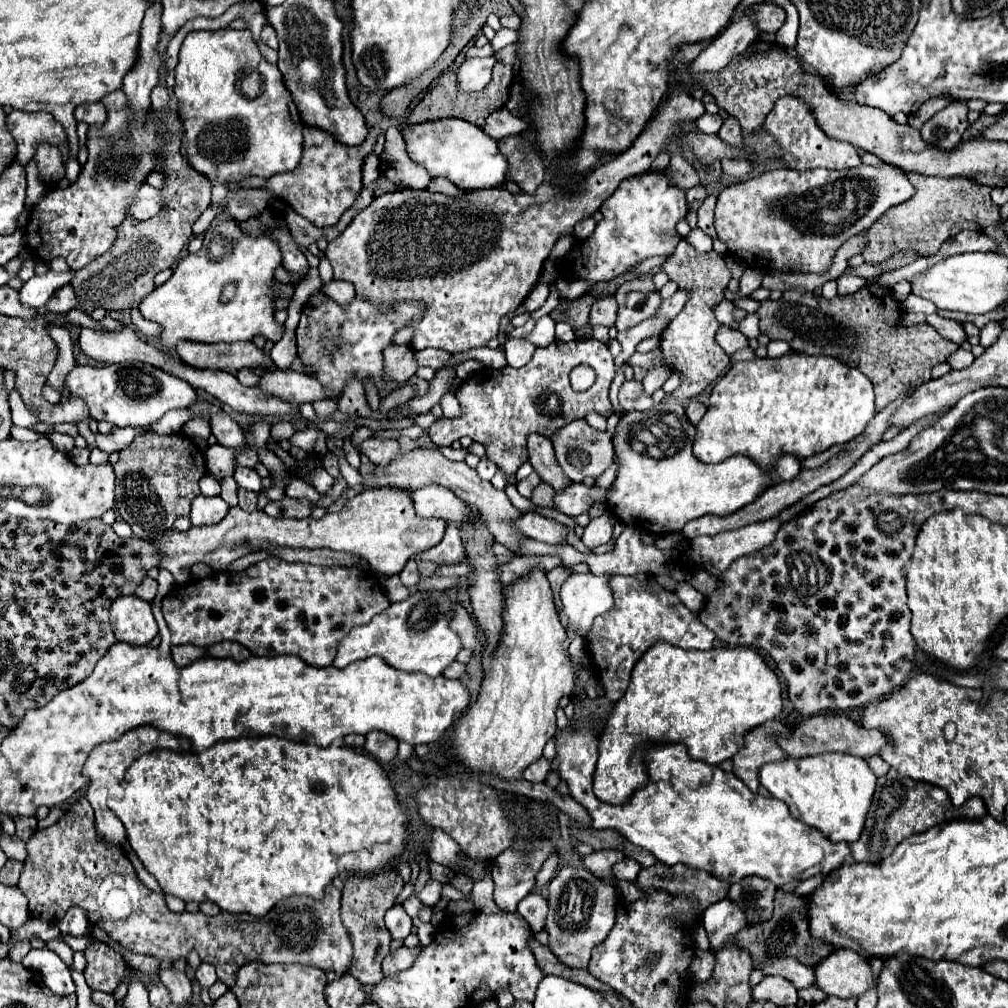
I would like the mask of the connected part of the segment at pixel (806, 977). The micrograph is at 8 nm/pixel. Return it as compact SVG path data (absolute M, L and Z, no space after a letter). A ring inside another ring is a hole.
M783 957L779 961L771 961L771 963L753 961L753 969L763 971L765 975L781 975L787 981L791 981L797 989L805 989L805 987L813 985L813 969L799 963L795 957Z

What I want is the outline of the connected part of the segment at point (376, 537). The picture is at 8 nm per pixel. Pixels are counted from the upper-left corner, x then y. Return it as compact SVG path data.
M375 487L357 493L341 511L327 513L321 519L275 519L263 511L247 513L241 507L231 507L225 515L225 521L217 525L191 527L189 531L169 529L161 533L153 545L161 557L159 569L171 571L177 583L189 581L187 573L195 563L207 563L211 569L223 571L231 561L255 553L265 545L293 549L329 547L335 551L347 551L367 559L375 573L397 575L413 555L437 545L445 527L447 521L417 517L409 489Z

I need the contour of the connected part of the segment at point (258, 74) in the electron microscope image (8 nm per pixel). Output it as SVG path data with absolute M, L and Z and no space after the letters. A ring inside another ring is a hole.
M219 29L219 31L193 31L193 33L189 33L185 37L183 45L181 45L181 51L179 51L179 63L175 67L173 93L177 97L179 117L183 121L183 129L185 129L185 137L187 137L187 161L195 171L205 175L207 179L217 179L217 181L225 181L225 183L241 181L241 179L247 179L247 177L267 177L269 179L277 173L287 173L287 171L293 171L297 167L301 153L303 153L303 121L299 117L297 107L293 109L291 93L283 85L283 77L281 77L279 69L259 53L249 29L243 29L243 31Z

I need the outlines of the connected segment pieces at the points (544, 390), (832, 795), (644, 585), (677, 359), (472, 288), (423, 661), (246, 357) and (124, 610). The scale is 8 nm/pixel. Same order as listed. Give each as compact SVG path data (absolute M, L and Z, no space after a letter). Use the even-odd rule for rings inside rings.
M555 339L549 347L539 347L533 355L533 359L525 365L525 367L503 367L503 369L489 369L483 367L481 371L475 371L473 375L467 377L467 381L463 381L459 385L459 389L455 391L455 397L459 399L461 405L461 415L453 417L453 419L437 419L431 427L429 427L429 437L431 441L439 447L439 445L451 445L453 441L459 441L461 437L471 437L477 443L483 443L487 447L487 457L507 475L515 475L517 469L527 461L527 437L531 433L539 433L543 437L553 437L557 429L561 429L563 425L567 425L569 421L577 421L577 419L585 419L589 411L597 411L603 417L611 415L611 401L609 401L609 385L613 381L615 375L615 361L613 355L609 353L607 345L597 341L597 339L573 339L569 343ZM577 365L589 365L595 369L597 373L597 381L587 389L587 391L573 391L571 383L569 383L569 373L577 367Z
M823 753L767 763L759 769L759 781L775 799L787 803L793 817L819 829L829 841L853 843L861 835L877 777L861 757L847 753Z
M615 575L611 577L611 589L615 597L613 609L595 617L591 629L587 631L587 649L593 657L593 663L599 667L607 699L619 701L625 695L635 663L655 641L667 641L683 649L713 647L715 633L709 631L699 621L697 613L689 611L673 591L663 589L653 575Z
M685 239L679 241L675 253L661 265L661 269L669 275L671 281L677 281L681 289L691 291L691 297L683 307L683 311L661 333L661 349L667 359L667 367L681 371L685 375L683 383L679 385L679 389L673 391L673 395L685 401L699 395L709 383L721 377L727 369L729 359L723 353L723 349L717 347L715 343L715 331L719 329L719 323L713 315L713 307L723 299L723 289L731 279L731 271L727 269L723 255L715 251L699 253Z
M673 93L651 125L637 137L637 141L617 155L611 163L597 167L579 187L579 193L563 195L549 183L543 183L533 195L513 195L503 187L463 191L461 197L443 193L431 193L429 189L399 189L375 197L373 203L363 209L347 229L327 245L327 259L333 265L333 279L355 285L357 297L371 301L379 313L387 313L395 303L421 301L425 315L411 323L413 339L411 349L443 349L447 353L461 353L473 347L485 347L489 339L497 337L499 319L509 311L515 311L539 281L541 265L549 257L555 241L563 235L571 235L577 221L591 217L601 203L617 189L617 185L633 175L649 171L653 159L669 143L673 133L679 133L685 125L695 123L705 113L699 99L687 93Z
M417 591L405 601L391 603L383 613L375 615L367 625L351 629L349 637L341 641L335 667L347 667L351 661L367 659L371 655L383 657L391 667L401 671L421 671L429 677L439 677L445 667L449 667L457 653L461 651L461 639L451 629L451 619L457 599L447 591Z
M179 341L177 355L193 367L199 369L219 369L219 371L239 371L243 367L269 369L273 365L271 357L253 345L253 341L239 343L195 343Z
M123 595L113 601L111 625L115 639L131 645L147 645L159 633L151 605L137 595Z

